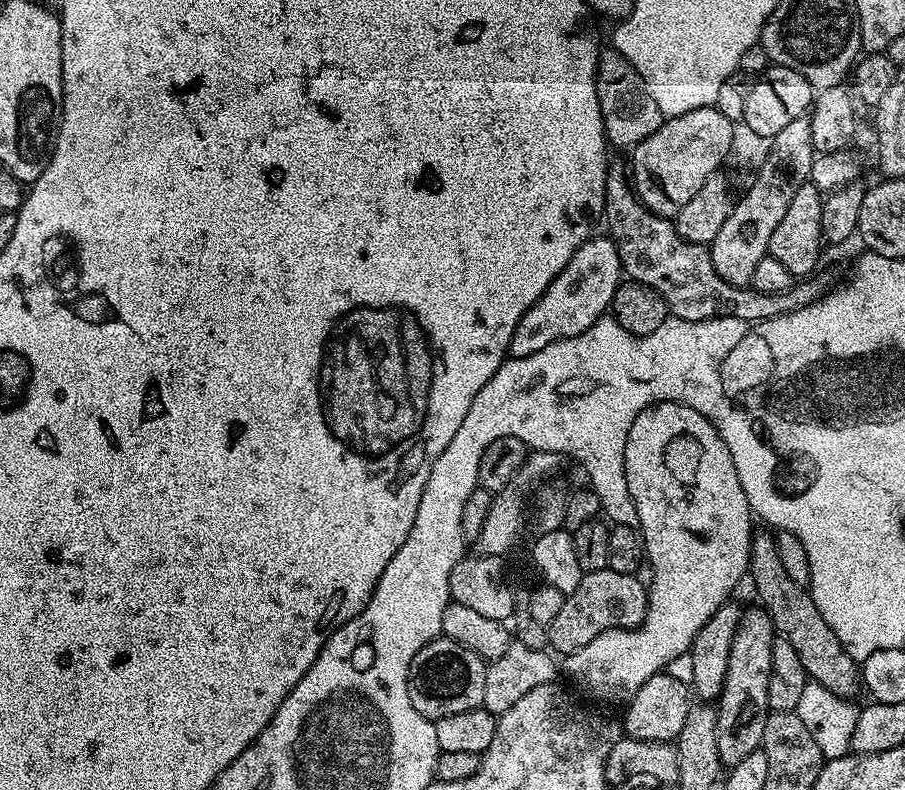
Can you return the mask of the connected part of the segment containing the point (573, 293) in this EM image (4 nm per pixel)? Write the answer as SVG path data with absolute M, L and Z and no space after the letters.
M596 234L589 238L576 251L574 258L566 262L562 274L558 274L554 282L546 286L542 298L538 298L538 302L534 302L534 306L522 314L510 338L509 357L526 358L530 354L538 354L538 350L546 350L546 346L554 342L574 338L590 330L590 326L594 326L594 322L598 322L611 309L614 294L622 283L622 269L616 241L604 236Z

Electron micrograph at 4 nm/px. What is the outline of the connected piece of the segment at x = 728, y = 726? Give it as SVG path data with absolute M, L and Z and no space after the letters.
M761 606L743 609L734 642L730 646L730 663L726 665L726 682L722 686L716 708L718 754L726 766L742 762L746 754L763 745L766 718L769 714L768 687L772 677L772 647L777 632L770 614Z

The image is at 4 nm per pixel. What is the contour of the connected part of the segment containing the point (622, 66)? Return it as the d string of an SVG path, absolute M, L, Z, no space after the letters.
M604 46L600 49L596 67L596 89L598 106L602 110L604 136L613 149L631 150L664 125L666 117L662 110L658 110L654 98L650 98L638 70L634 70L628 59L614 47Z

